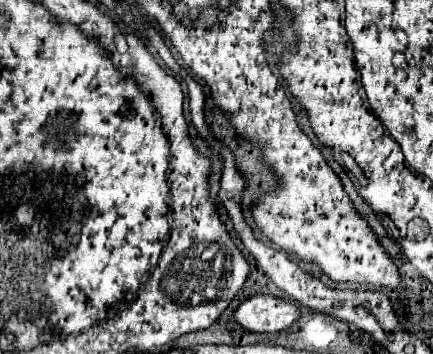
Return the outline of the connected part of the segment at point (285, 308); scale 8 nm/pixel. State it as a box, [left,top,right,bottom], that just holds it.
[233,296,297,334]

